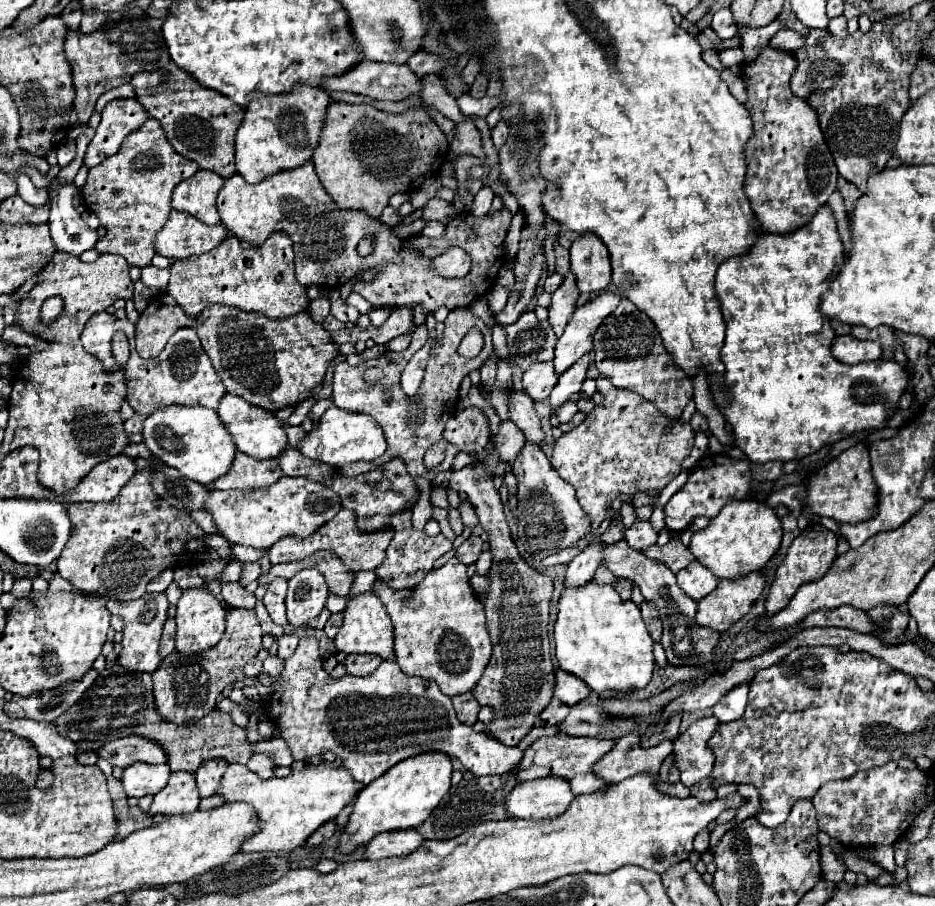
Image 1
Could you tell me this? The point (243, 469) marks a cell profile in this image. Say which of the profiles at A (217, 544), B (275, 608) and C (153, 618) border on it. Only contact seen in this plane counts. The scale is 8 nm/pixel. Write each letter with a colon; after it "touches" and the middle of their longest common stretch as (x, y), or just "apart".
A: apart
B: apart
C: apart

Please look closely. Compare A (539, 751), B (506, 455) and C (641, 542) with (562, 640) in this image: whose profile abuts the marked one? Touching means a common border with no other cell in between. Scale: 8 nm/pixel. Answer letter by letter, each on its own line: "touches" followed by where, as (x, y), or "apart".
A: apart
B: apart
C: apart

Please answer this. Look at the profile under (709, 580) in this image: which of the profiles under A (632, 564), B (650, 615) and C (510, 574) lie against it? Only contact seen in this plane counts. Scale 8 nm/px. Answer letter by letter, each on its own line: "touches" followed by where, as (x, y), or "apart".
A: touches (682, 590)
B: apart
C: apart

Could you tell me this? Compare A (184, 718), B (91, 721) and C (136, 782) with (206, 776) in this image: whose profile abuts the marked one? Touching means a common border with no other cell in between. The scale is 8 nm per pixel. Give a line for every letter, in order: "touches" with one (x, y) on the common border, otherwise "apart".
A: apart
B: touches (209, 759)
C: apart

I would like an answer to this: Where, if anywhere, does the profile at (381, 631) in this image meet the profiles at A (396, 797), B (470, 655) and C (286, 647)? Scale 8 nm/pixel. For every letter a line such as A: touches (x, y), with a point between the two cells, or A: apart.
A: apart
B: touches (389, 618)
C: apart

